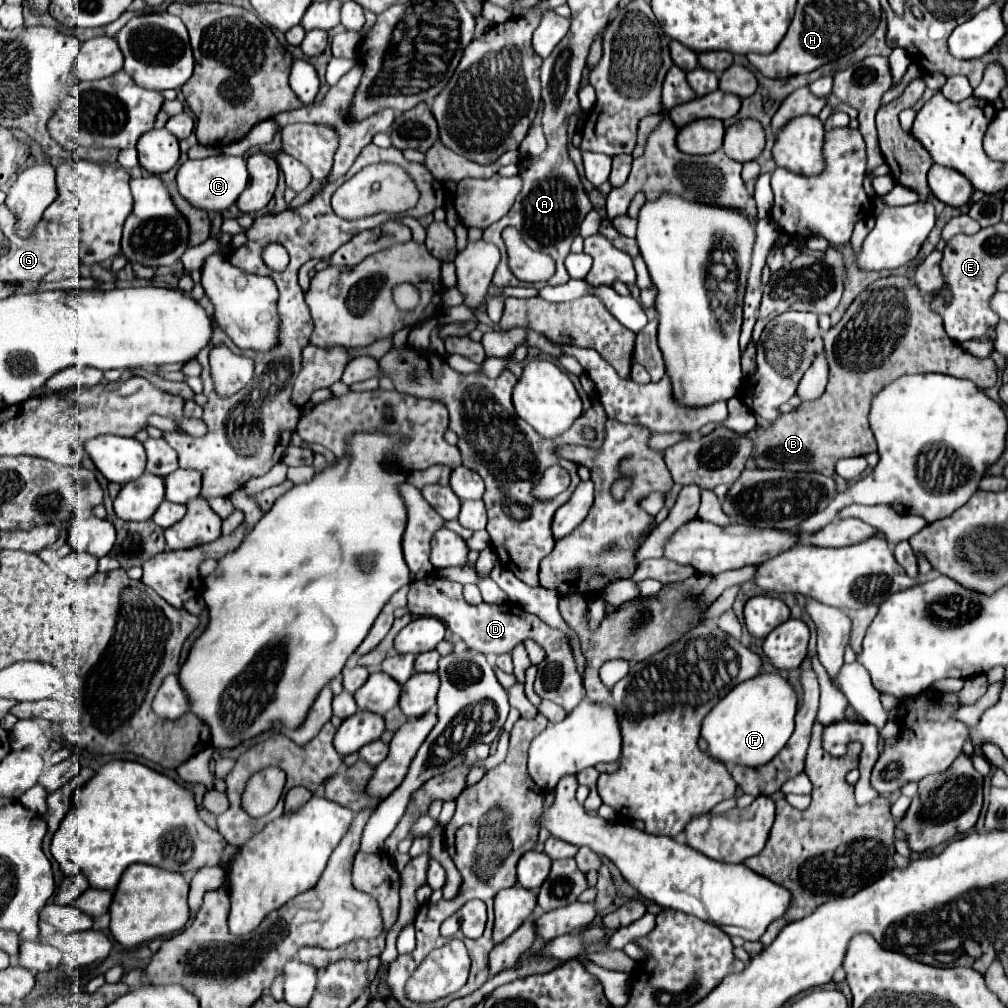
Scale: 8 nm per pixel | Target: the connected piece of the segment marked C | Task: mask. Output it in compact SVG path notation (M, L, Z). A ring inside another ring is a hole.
M217 154L203 160L187 160L185 164L181 164L177 172L179 194L191 206L207 210L207 212L225 212L231 204L235 204L239 194L245 190L247 182L249 182L249 174L245 168L245 158L241 156Z

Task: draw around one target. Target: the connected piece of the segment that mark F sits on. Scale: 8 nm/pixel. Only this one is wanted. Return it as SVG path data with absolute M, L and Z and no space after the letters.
M757 674L757 678L749 678L735 686L703 720L701 736L709 742L709 754L725 764L745 764L745 766L761 766L769 762L789 740L793 734L793 718L797 712L797 692L781 674Z

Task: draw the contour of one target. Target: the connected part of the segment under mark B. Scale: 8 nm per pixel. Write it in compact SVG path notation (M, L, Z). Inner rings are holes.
M887 276L869 284L851 302L843 318L823 334L829 362L829 384L823 396L815 402L799 404L791 414L781 414L773 426L755 428L747 434L755 442L753 458L757 466L783 466L783 470L833 476L837 460L877 452L875 436L867 422L871 398L903 374L939 372L967 378L981 390L995 386L995 362L971 356L945 334L941 316L931 310L935 296L945 298L945 304L949 304L951 294L947 288L939 290L939 294L921 294L915 282L905 276ZM865 366L875 368L865 370Z

